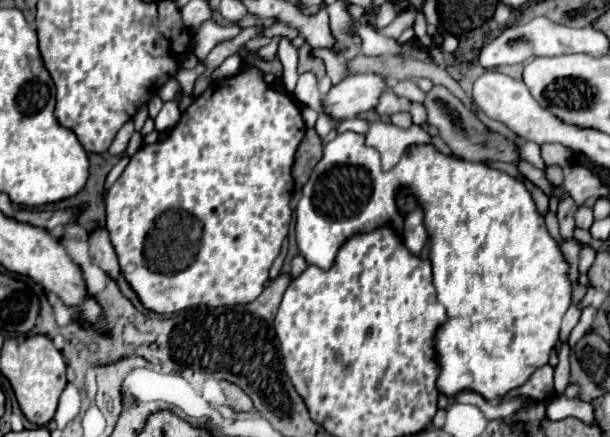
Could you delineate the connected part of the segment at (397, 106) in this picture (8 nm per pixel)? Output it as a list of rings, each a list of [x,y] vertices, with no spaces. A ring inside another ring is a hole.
[[[386,91],[386,93],[382,93],[376,111],[378,111],[378,115],[386,115],[386,117],[390,117],[390,115],[394,115],[394,113],[410,111],[410,105],[412,105],[410,99],[400,97],[400,95],[392,93],[392,91]]]

